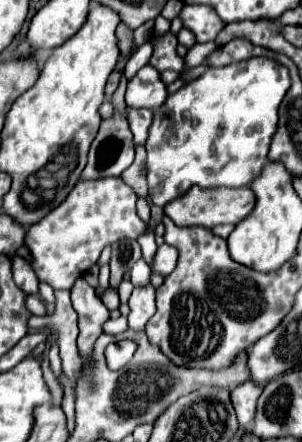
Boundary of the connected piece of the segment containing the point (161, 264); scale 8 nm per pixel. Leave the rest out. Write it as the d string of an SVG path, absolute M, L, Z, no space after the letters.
M161 245L161 247L157 249L157 255L155 255L153 271L161 273L163 277L169 275L169 273L175 269L175 265L177 265L177 257L179 257L179 253L177 253L175 247L171 247L171 245Z

